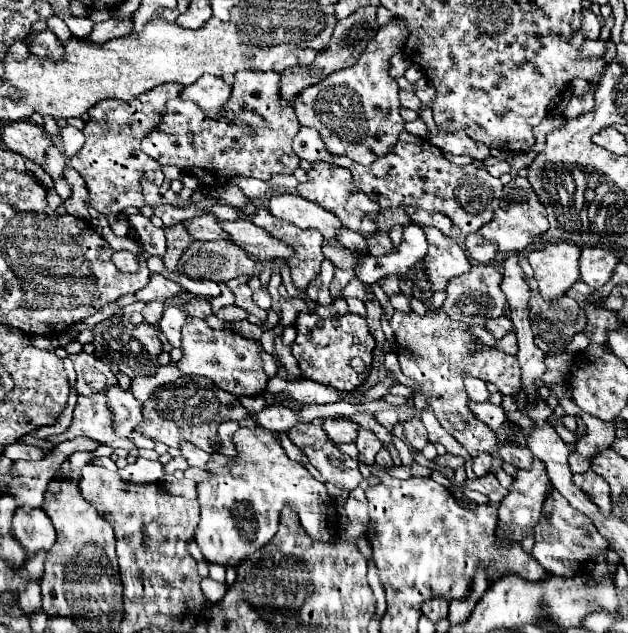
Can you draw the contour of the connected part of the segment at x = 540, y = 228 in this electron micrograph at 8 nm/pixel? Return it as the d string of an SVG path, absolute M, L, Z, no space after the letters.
M513 178L509 184L505 184L503 192L507 192L507 198L523 198L523 204L519 202L507 202L507 208L501 208L495 212L493 220L485 224L479 232L483 234L485 240L493 240L501 252L521 252L531 244L533 236L539 236L547 232L547 210L543 210L543 202L539 202L539 196L531 188L527 178Z

